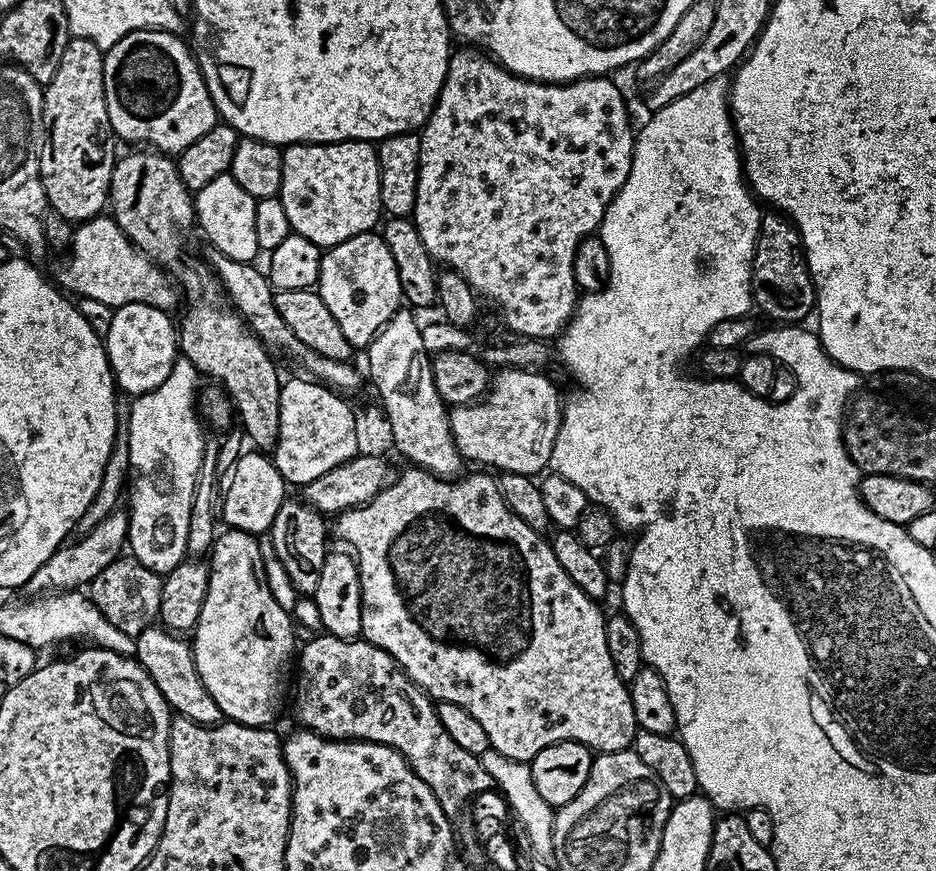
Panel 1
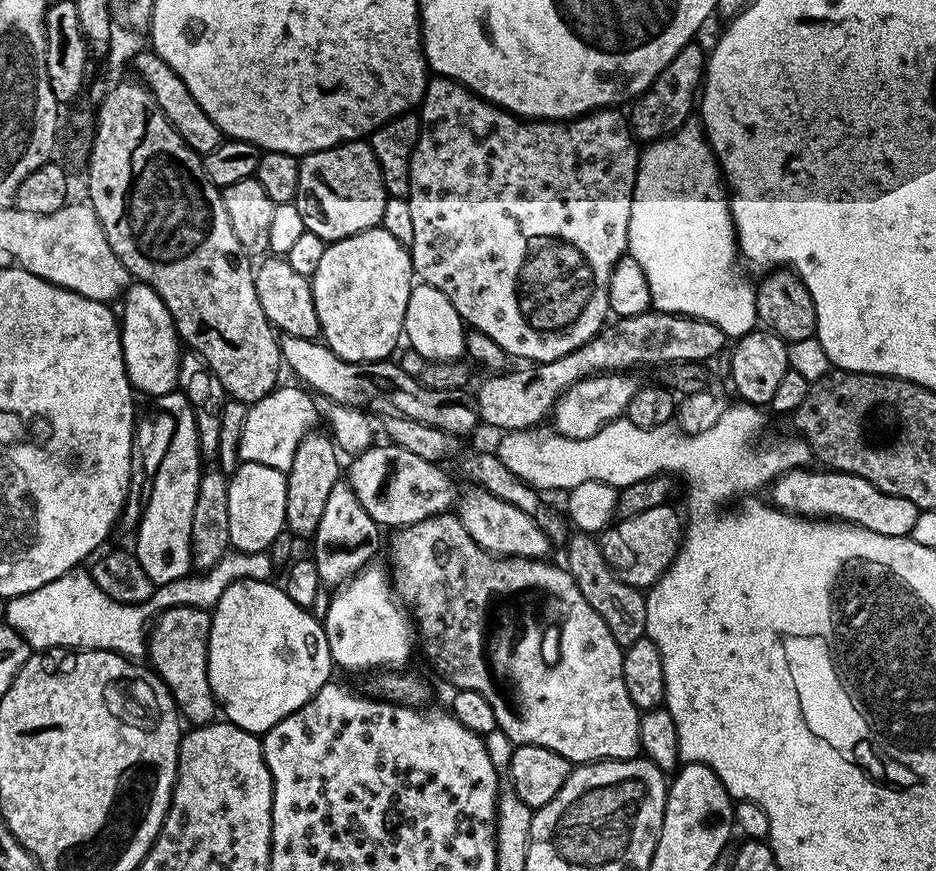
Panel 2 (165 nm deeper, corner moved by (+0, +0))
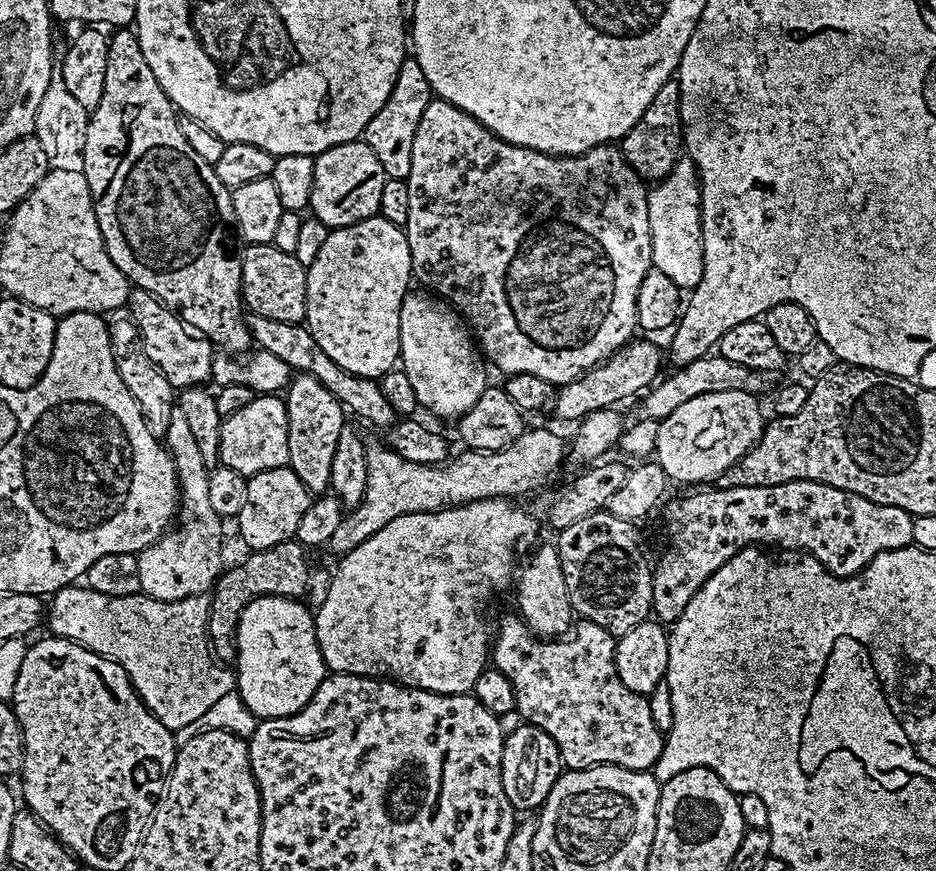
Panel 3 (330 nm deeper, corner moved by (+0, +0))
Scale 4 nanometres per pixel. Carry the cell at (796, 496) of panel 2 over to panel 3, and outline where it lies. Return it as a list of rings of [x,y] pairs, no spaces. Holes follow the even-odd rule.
[[[814,480],[782,482],[778,486],[750,486],[749,488],[722,488],[713,486],[709,492],[692,490],[681,500],[669,499],[663,505],[664,528],[668,531],[668,549],[652,568],[651,615],[659,623],[671,626],[686,610],[686,602],[727,560],[744,548],[781,544],[784,548],[800,548],[801,553],[813,556],[825,570],[841,578],[861,572],[878,554],[906,548],[912,544],[914,518],[898,506],[870,502],[853,492],[835,488]]]

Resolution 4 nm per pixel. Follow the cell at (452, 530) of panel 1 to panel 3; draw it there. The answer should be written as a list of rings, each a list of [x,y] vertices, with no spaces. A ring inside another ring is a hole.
[[[512,614],[501,622],[500,633],[497,636],[495,633],[490,660],[503,676],[510,678],[521,721],[534,724],[550,734],[558,746],[561,761],[569,769],[616,764],[619,768],[646,772],[662,754],[665,733],[654,726],[654,714],[650,714],[647,699],[622,686],[622,678],[618,678],[616,669],[616,640],[602,626],[580,620],[573,623],[567,638],[541,638],[528,629],[519,615]]]

